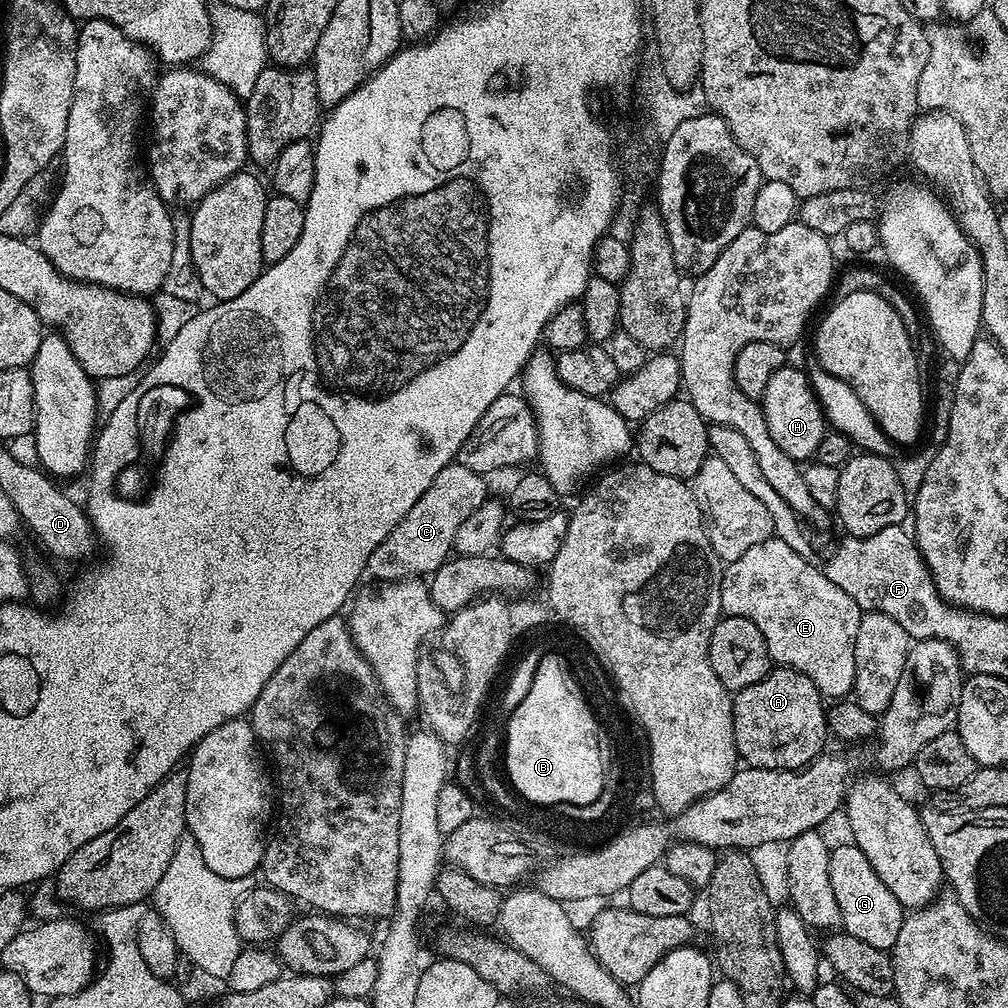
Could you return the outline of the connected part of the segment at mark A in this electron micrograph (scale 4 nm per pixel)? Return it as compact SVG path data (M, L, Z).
M773 667L766 678L754 682L754 686L746 686L735 693L732 717L737 757L750 768L782 770L783 772L795 772L797 768L805 768L825 751L824 739L829 739L830 736L825 711L825 697L820 695L818 686L814 686L814 682L810 682L806 674L793 668Z

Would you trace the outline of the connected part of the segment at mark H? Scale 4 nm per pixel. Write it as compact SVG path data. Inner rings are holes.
M785 366L779 368L770 382L767 383L762 407L766 418L766 426L770 426L770 438L774 438L774 442L778 442L778 447L782 449L782 454L790 454L790 458L794 458L798 462L811 461L817 455L819 444L824 440L826 433L826 421L824 412L820 408L819 400L812 391L808 373L803 367L791 368L791 366Z

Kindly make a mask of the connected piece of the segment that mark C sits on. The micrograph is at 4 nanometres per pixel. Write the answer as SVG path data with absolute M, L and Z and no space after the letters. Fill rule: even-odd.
M455 462L447 464L438 474L438 478L434 478L434 482L426 490L426 494L422 494L422 498L418 498L418 502L414 502L410 514L406 514L406 518L402 518L402 522L398 522L398 526L394 526L394 530L390 530L390 534L386 534L382 546L378 546L378 550L374 550L374 554L370 554L367 575L373 576L373 581L387 582L424 578L439 570L445 560L453 555L452 543L458 534L458 526L462 526L462 522L466 522L466 518L470 518L470 514L474 510L478 510L478 506L482 506L484 500L489 499L488 484L484 480L487 479L481 473L466 470L466 466Z

